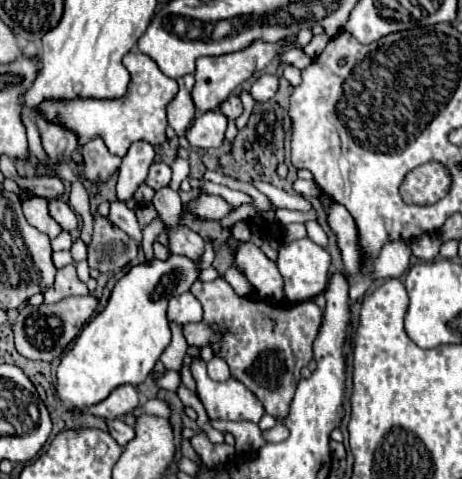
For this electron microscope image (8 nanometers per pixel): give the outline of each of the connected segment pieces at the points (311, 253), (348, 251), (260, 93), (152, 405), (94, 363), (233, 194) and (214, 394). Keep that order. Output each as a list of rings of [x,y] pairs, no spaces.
[[[309,238],[283,244],[279,248],[279,258],[277,258],[277,266],[283,276],[283,298],[287,302],[303,302],[303,300],[311,300],[317,294],[321,294],[327,288],[329,264],[331,264],[329,252]]]
[[[323,204],[325,220],[337,238],[347,274],[355,276],[361,270],[361,246],[357,244],[357,230],[351,214],[341,204]]]
[[[261,74],[261,76],[253,82],[253,86],[251,86],[251,96],[253,96],[257,102],[267,102],[267,100],[273,98],[273,94],[277,92],[277,86],[279,86],[277,76]]]
[[[161,398],[147,400],[143,406],[135,408],[131,414],[127,414],[127,416],[125,416],[125,422],[127,422],[127,424],[133,424],[135,418],[137,418],[139,414],[143,414],[143,412],[145,412],[145,414],[155,414],[155,416],[169,418],[169,416],[171,416],[171,406],[169,406],[165,400],[161,400]]]
[[[169,252],[167,260],[151,258],[147,262],[131,266],[129,272],[115,282],[103,312],[99,312],[91,322],[87,322],[87,326],[83,326],[75,344],[61,358],[61,364],[57,368],[59,398],[65,404],[71,404],[73,410],[87,410],[91,404],[105,400],[109,392],[121,384],[133,384],[133,386],[141,384],[153,372],[153,366],[157,364],[161,352],[171,342],[171,328],[165,318],[167,302],[171,296],[185,294],[191,288],[191,284],[199,278],[199,272],[201,272],[199,264],[201,260],[191,260],[187,256]]]
[[[189,179],[190,185],[192,188],[199,188],[200,190],[204,190],[205,192],[209,192],[214,195],[220,195],[225,198],[234,209],[238,208],[243,203],[251,203],[252,199],[249,195],[241,192],[231,190],[226,186],[214,184],[212,182],[206,181],[204,179]]]
[[[201,358],[191,364],[191,372],[197,382],[197,396],[211,420],[249,420],[257,424],[263,418],[265,410],[261,402],[235,378],[229,378],[227,382],[213,382],[207,376],[207,368]]]

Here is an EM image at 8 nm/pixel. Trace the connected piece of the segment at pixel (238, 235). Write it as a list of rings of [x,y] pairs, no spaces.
[[[240,221],[236,223],[231,229],[231,234],[234,238],[241,241],[243,244],[253,244],[250,242],[250,229],[245,222],[246,221]]]

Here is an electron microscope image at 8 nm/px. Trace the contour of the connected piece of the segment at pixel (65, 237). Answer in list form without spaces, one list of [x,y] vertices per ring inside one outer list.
[[[64,230],[55,239],[51,240],[51,247],[53,251],[70,249],[72,244],[73,240],[70,233]]]

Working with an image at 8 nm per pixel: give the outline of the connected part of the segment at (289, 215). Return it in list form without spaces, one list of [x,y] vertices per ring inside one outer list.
[[[277,210],[277,216],[275,216],[275,222],[279,226],[291,224],[291,222],[305,222],[305,220],[315,220],[315,212],[311,210],[309,214],[301,214],[295,210]]]

